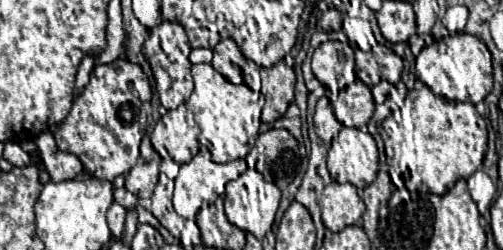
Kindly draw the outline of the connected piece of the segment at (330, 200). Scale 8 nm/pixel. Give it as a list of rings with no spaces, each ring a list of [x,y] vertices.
[[[336,183],[324,187],[320,197],[320,209],[322,209],[322,221],[332,231],[338,233],[348,225],[360,223],[360,217],[364,215],[366,205],[358,197],[358,191],[350,183]]]

